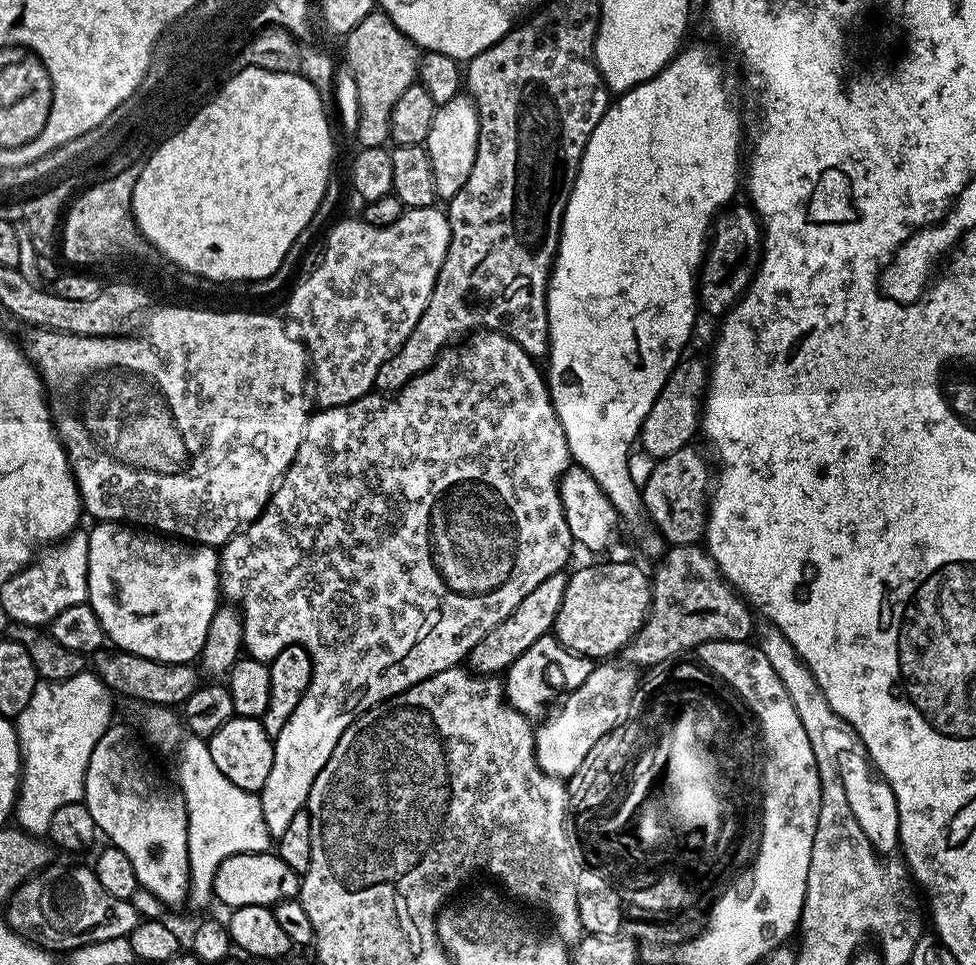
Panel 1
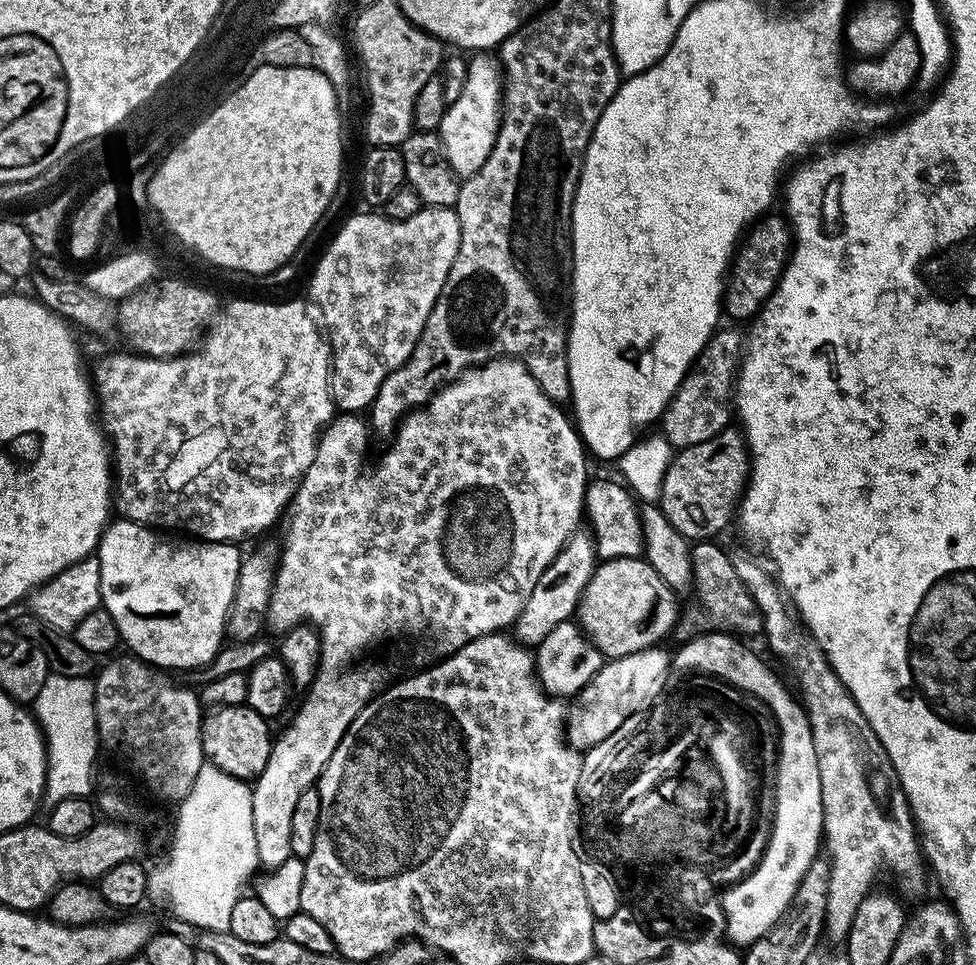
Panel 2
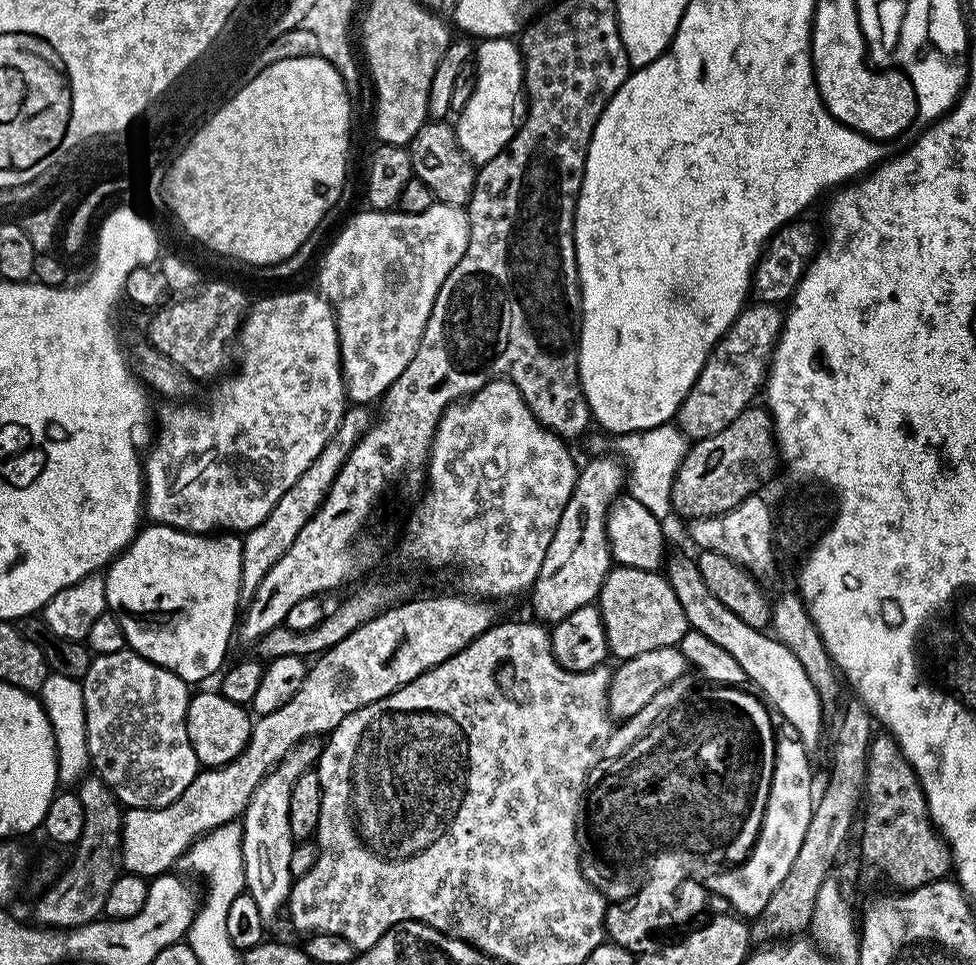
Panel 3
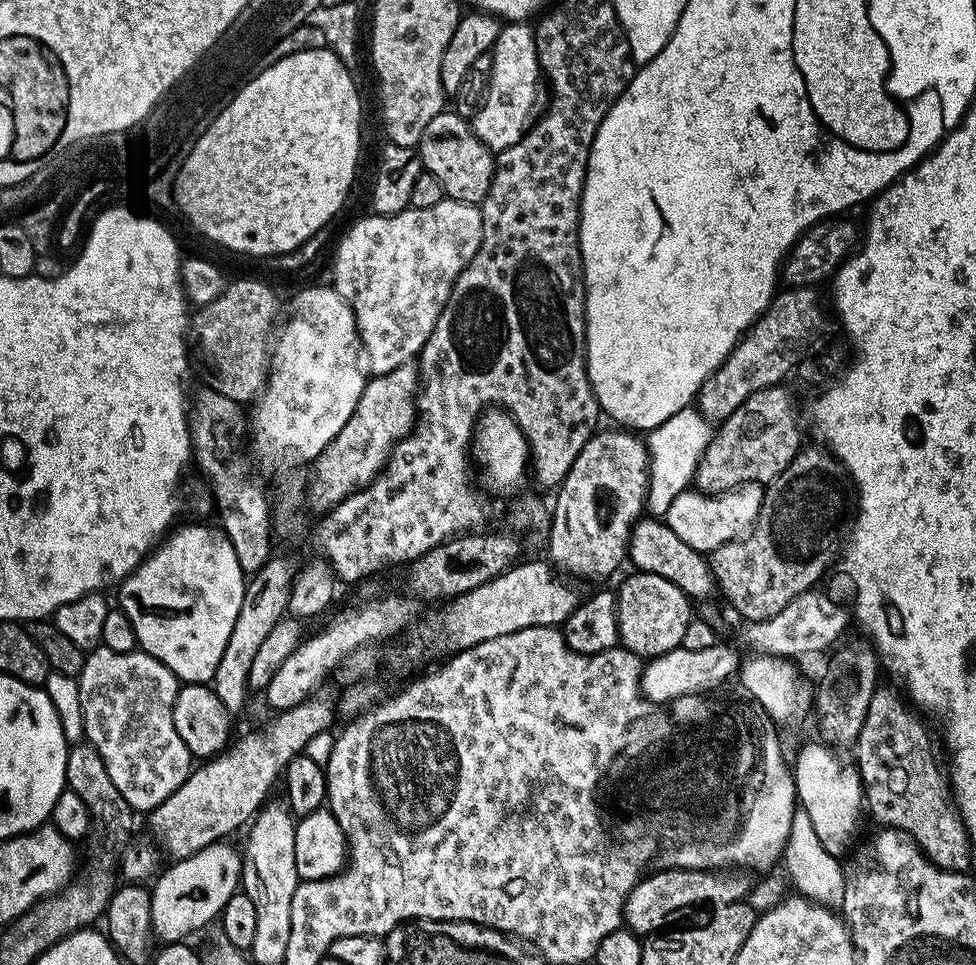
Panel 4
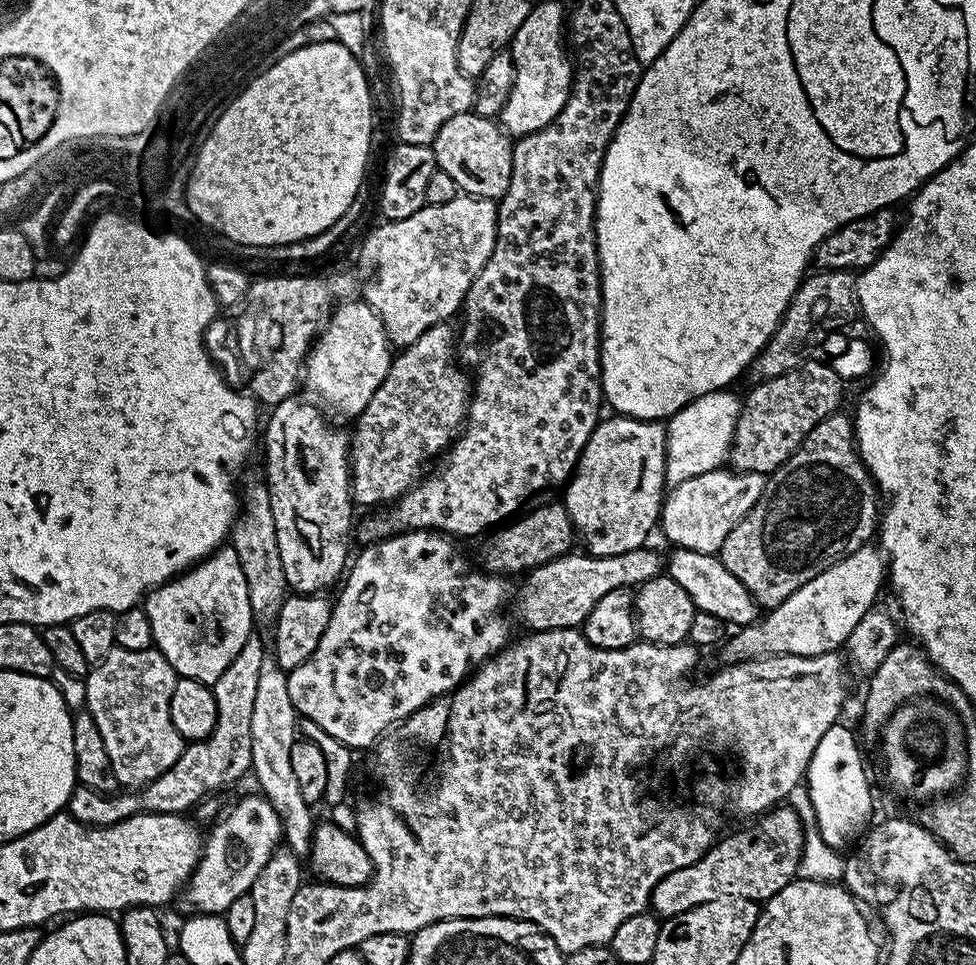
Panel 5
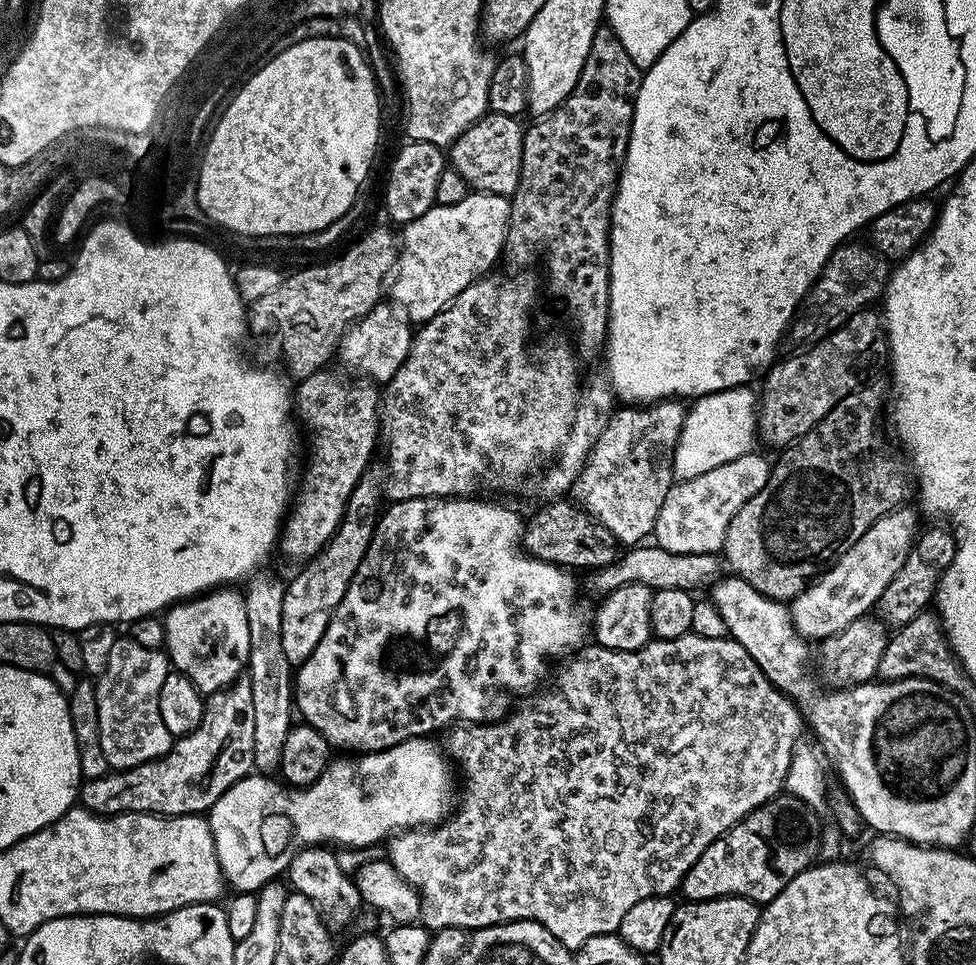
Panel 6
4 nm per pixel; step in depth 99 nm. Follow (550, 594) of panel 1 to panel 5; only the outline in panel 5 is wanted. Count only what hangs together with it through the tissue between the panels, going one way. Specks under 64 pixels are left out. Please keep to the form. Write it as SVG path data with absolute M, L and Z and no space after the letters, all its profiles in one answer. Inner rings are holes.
M619 414L609 417L601 419L590 434L576 471L563 489L563 506L590 556L626 554L626 550L645 547L644 539L657 527L666 495L665 425Z

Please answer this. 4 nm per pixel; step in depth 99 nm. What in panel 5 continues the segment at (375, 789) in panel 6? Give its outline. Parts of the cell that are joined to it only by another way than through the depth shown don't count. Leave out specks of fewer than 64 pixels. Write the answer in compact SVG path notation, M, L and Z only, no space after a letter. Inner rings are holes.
M259 794L248 796L240 800L228 813L221 815L211 825L212 833L206 836L202 844L200 863L197 864L195 872L188 878L188 883L182 889L182 897L192 907L191 911L196 914L223 914L234 902L234 898L247 896L252 891L252 884L262 874L262 866L276 851L282 840L282 825L274 806Z

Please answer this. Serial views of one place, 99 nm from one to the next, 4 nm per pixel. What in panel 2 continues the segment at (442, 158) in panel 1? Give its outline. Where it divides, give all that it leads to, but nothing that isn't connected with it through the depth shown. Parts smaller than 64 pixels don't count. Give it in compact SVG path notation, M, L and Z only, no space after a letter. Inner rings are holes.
M476 54L468 60L468 77L466 86L462 86L462 94L453 104L444 109L444 117L438 129L438 135L446 158L450 162L457 177L467 178L490 158L490 150L496 141L496 132L500 128L500 114L502 111L502 76L498 71L498 64L491 55Z

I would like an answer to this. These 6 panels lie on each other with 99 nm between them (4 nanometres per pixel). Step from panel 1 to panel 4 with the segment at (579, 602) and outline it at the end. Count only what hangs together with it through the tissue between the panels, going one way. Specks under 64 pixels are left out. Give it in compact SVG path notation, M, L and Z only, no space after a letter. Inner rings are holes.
M639 570L631 574L633 576L626 577L624 585L616 592L620 644L641 658L664 656L670 650L681 647L686 626L694 618L690 597L674 586L674 582L666 582L666 578L658 574Z

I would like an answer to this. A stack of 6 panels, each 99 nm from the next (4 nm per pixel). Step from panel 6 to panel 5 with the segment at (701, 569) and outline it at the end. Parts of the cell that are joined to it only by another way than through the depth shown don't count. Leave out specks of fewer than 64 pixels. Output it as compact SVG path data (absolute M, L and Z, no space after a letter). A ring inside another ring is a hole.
M651 546L626 550L626 554L590 556L583 551L569 551L566 556L532 569L523 577L516 592L516 616L532 632L546 632L549 628L579 629L584 619L598 606L598 601L610 590L635 589L647 580L661 575L662 556Z

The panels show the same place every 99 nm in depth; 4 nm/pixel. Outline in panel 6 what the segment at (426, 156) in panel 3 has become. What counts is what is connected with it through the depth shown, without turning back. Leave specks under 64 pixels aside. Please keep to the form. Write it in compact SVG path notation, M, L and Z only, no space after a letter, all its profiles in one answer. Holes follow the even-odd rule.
M489 111L450 146L451 167L462 173L471 189L511 198L520 188L525 133L520 123L515 116Z

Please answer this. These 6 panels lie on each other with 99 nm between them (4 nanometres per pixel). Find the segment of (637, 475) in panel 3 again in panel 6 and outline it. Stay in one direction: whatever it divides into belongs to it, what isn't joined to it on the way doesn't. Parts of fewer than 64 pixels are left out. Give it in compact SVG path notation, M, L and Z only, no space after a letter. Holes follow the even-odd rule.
M748 386L728 388L724 392L711 392L709 396L701 396L693 403L696 405L684 417L684 426L672 459L672 475L677 481L698 478L698 474L706 474L706 470L714 470L714 466L734 462L734 458L753 451L752 439L755 441L758 436L758 396L752 390Z

